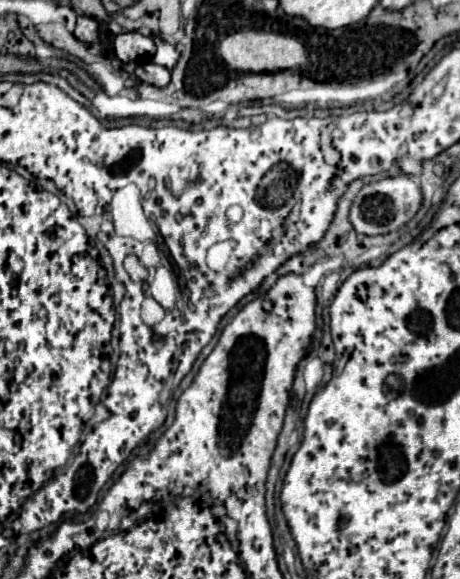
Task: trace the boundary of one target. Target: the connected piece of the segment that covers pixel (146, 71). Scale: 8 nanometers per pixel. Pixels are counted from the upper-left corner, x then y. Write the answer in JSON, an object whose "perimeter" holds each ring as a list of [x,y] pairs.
{"perimeter":[[[146,62],[146,64],[138,66],[136,68],[136,78],[140,82],[152,84],[156,88],[164,88],[164,86],[170,84],[170,72],[164,66],[158,66],[154,62]]]}

